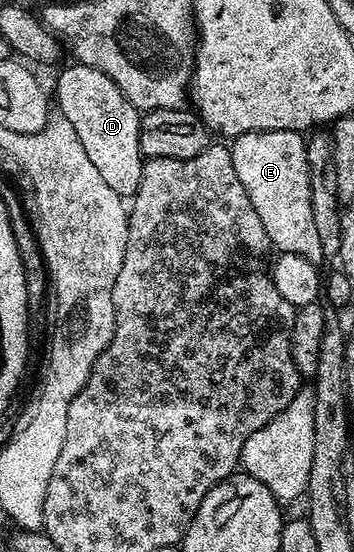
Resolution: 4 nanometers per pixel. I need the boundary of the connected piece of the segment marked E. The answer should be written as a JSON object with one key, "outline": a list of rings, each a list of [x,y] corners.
{"outline":[[[261,129],[258,133],[242,133],[233,138],[229,151],[232,155],[232,163],[236,167],[236,175],[240,175],[240,183],[244,183],[244,191],[248,199],[252,199],[252,207],[256,207],[256,215],[260,215],[260,223],[264,223],[264,231],[268,235],[271,246],[275,250],[278,248],[279,254],[291,253],[315,263],[321,262],[323,256],[320,234],[316,232],[316,222],[312,220],[310,168],[303,134],[292,129]]]}

